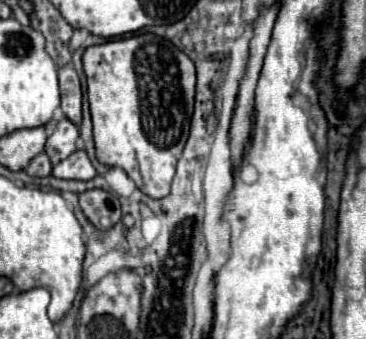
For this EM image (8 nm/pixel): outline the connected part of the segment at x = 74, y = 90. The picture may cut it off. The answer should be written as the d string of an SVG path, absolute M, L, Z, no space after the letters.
M73 66L59 68L59 88L61 88L61 110L71 122L81 124L81 84Z

